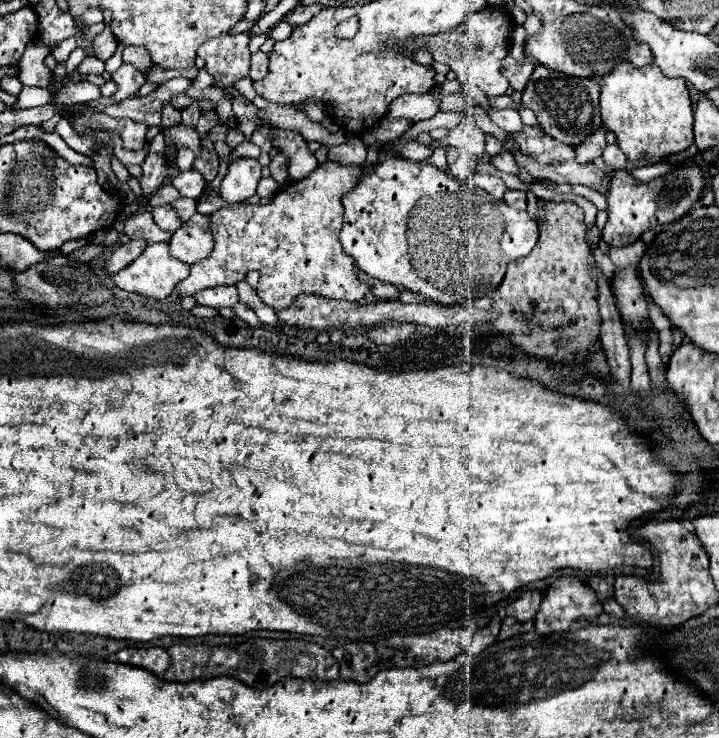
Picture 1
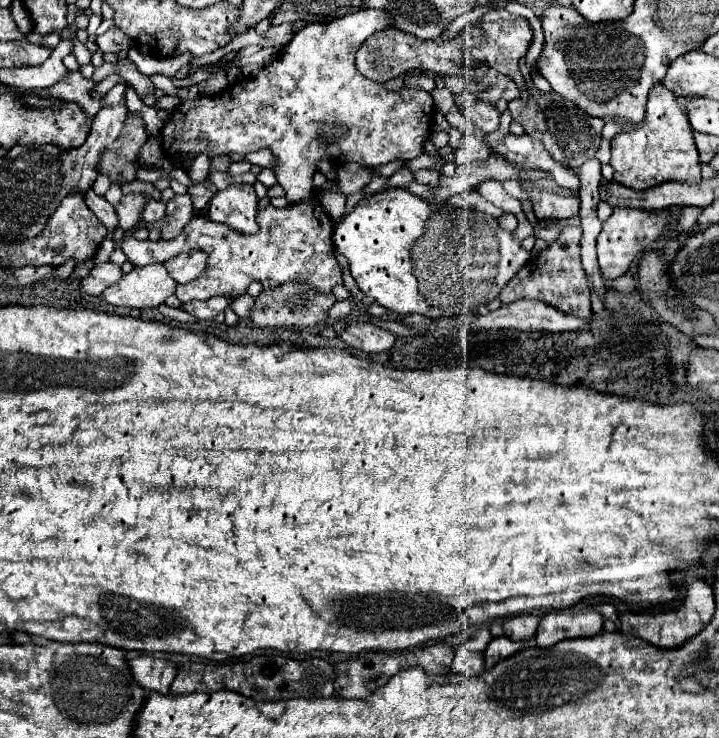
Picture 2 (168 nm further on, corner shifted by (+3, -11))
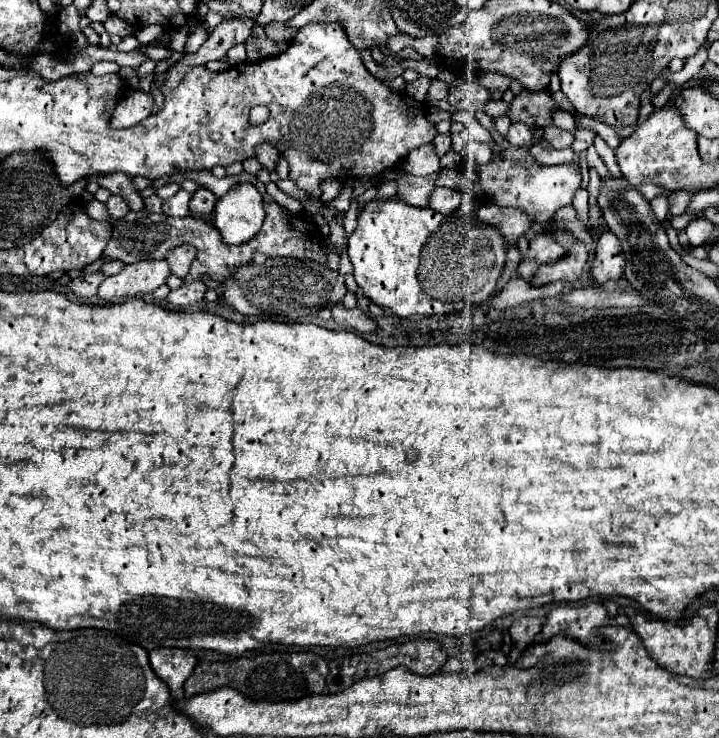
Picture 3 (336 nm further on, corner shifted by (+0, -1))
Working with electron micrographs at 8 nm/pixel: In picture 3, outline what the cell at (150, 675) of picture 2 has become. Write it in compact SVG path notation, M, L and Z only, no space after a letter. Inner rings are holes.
M159 648L149 652L153 672L167 682L175 698L183 696L183 684L197 666L197 656L191 650L181 648Z

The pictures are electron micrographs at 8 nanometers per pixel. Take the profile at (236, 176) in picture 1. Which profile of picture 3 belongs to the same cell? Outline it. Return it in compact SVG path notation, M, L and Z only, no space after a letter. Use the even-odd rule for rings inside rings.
M235 184L217 200L213 224L221 232L225 244L249 242L259 234L263 220L263 198L253 184Z

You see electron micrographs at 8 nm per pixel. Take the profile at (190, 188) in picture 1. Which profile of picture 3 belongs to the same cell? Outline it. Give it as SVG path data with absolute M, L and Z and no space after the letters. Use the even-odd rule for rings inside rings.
M179 190L173 198L169 198L169 200L163 202L161 212L163 212L165 216L185 218L185 216L189 216L189 200L191 200L191 194L185 192L185 190Z

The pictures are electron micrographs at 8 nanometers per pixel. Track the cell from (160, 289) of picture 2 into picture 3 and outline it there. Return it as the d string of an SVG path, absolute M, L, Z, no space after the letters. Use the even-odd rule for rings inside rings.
M143 260L125 266L119 274L105 278L99 286L97 298L105 302L121 302L123 298L139 298L151 294L157 286L165 284L169 276L167 260Z

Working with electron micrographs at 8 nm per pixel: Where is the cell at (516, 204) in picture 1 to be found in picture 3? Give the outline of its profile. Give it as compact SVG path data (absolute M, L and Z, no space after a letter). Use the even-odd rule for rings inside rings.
M481 206L477 210L477 218L487 224L499 228L501 236L505 236L507 244L515 244L525 230L531 226L531 220L521 210L515 208L497 208L497 206Z

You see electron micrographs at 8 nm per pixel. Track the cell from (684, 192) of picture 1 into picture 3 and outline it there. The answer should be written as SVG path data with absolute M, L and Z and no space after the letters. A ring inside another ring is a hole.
M601 232L595 244L595 258L591 264L589 278L595 286L603 286L605 282L615 282L623 278L625 270L625 254L619 246L619 238L611 232Z

